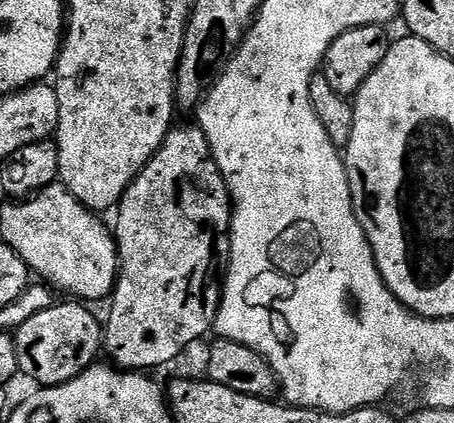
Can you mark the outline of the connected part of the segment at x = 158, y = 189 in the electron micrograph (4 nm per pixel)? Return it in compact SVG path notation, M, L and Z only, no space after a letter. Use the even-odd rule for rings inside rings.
M191 126L191 128L178 128L175 127L170 131L164 138L164 142L160 146L160 150L156 150L156 154L148 162L148 166L144 166L144 170L134 179L128 186L128 190L122 195L121 200L116 205L116 213L118 212L118 225L113 225L112 231L114 238L118 242L118 278L114 281L114 290L112 295L109 297L108 305L110 304L110 313L107 314L106 320L104 316L104 352L105 355L110 355L109 363L113 367L124 371L124 372L142 372L143 370L150 370L146 368L162 368L165 364L170 364L178 355L181 354L185 348L190 348L202 335L207 331L208 333L213 329L214 320L218 317L218 307L222 301L222 289L224 287L224 277L226 274L227 267L230 262L230 221L232 219L232 201L230 198L230 191L226 188L226 179L220 174L220 170L216 166L214 161L214 155L212 150L208 146L208 142L204 138L202 129L197 126Z

